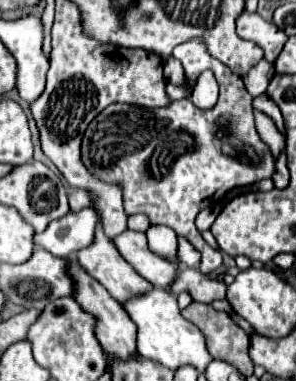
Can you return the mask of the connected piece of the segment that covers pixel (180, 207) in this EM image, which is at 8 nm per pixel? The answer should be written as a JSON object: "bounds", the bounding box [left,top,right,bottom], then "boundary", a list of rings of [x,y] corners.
{"bounds":[81,37,275,273],"boundary":[[[199,37],[179,45],[179,51],[173,51],[173,57],[177,57],[182,63],[186,76],[192,76],[192,69],[193,73],[197,73],[199,69],[201,71],[211,69],[219,83],[219,103],[207,111],[193,107],[189,99],[173,101],[161,109],[145,109],[127,103],[113,103],[89,123],[81,141],[81,161],[99,181],[121,187],[123,209],[127,215],[143,213],[149,217],[151,225],[167,225],[177,235],[185,237],[197,251],[201,251],[201,273],[209,273],[221,267],[221,253],[211,249],[203,241],[201,233],[193,223],[197,213],[203,211],[209,203],[223,199],[223,195],[227,195],[235,187],[257,183],[261,179],[271,177],[275,171],[275,159],[255,129],[253,107],[251,107],[253,97],[245,91],[241,77],[235,75],[221,61],[211,57],[207,53],[205,41]]]}

